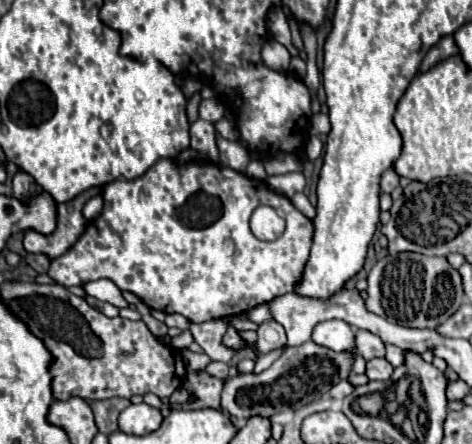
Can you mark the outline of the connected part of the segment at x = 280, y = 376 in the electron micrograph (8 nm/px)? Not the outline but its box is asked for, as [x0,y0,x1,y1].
[222,342,352,424]

